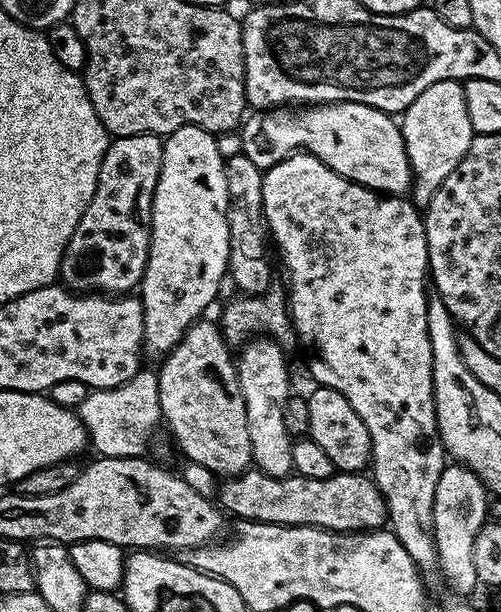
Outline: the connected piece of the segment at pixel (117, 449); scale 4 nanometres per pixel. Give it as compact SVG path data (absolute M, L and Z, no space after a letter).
M144 368L138 371L136 376L134 376L132 380L128 380L124 384L118 385L116 388L91 391L88 397L85 398L84 403L78 406L76 413L78 417L81 419L82 423L84 423L85 425L89 443L91 444L92 448L94 446L98 450L96 452L101 457L104 457L104 458L137 458L137 457L141 457L146 452L144 450L148 444L148 436L151 434L154 426L156 424L159 425L161 423L161 419L162 419L162 409L160 408L158 376L155 371L151 370L150 372L148 370L149 370L148 368Z

